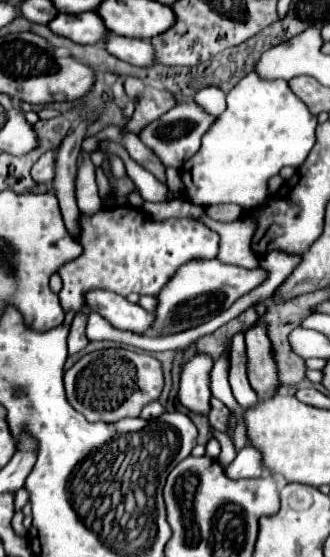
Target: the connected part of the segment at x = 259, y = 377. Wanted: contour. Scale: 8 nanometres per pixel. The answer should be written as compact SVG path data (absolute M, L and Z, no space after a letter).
M252 326L246 330L246 348L248 348L248 380L258 394L268 394L278 388L278 378L274 378L276 366L270 356L270 340L266 336L266 328Z

